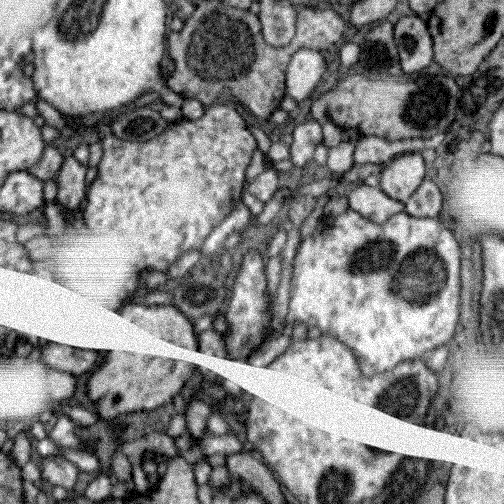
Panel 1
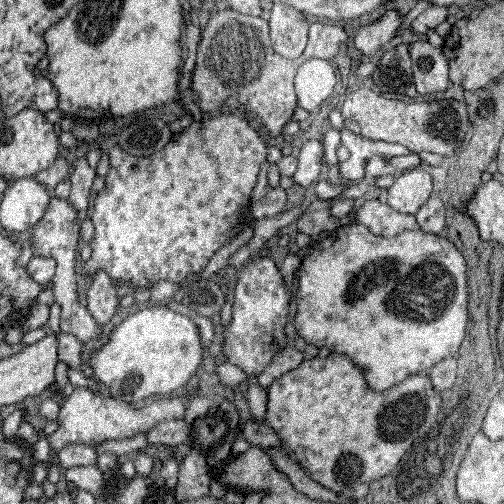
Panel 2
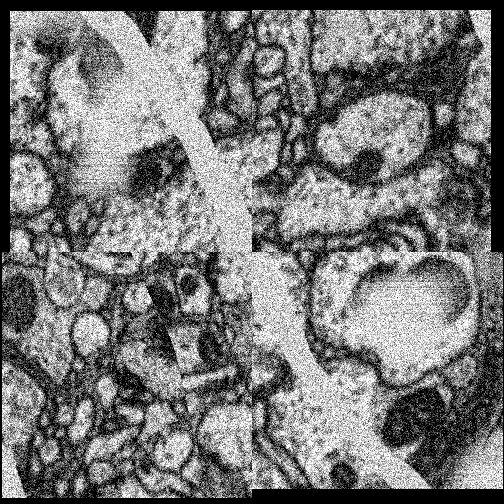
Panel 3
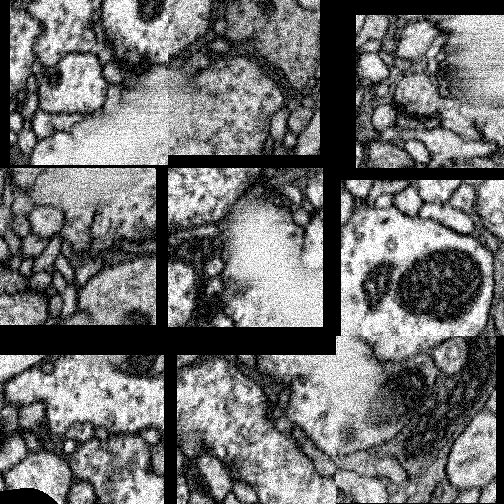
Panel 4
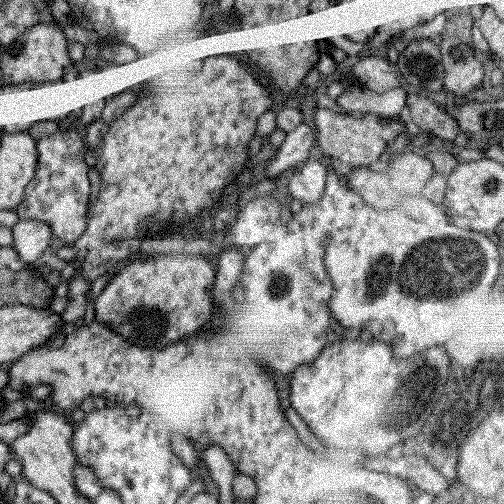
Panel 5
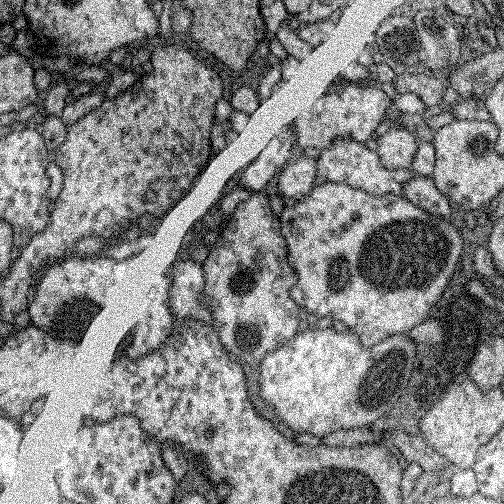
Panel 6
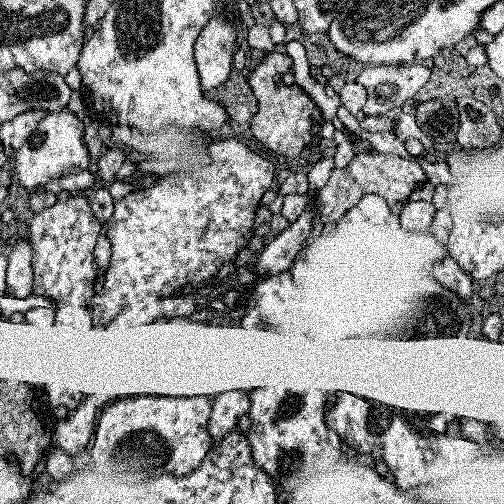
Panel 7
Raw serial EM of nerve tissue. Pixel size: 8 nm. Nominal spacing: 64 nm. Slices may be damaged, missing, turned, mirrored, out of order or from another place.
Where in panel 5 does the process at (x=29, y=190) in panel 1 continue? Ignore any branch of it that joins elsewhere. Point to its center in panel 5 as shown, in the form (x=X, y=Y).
(x=17, y=157)

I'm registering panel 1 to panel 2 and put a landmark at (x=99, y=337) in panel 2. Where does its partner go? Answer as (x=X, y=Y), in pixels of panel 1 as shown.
(x=80, y=363)

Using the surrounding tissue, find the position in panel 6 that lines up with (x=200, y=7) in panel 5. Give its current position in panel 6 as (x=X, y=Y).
(x=151, y=13)

